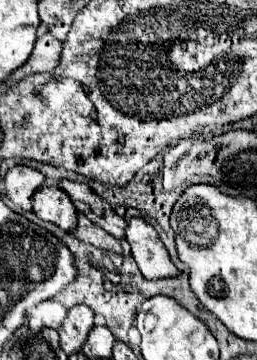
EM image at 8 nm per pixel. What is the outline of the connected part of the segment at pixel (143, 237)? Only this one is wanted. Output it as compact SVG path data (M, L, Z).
M130 218L124 238L132 248L132 258L146 278L174 276L176 268L170 262L170 256L150 222L144 218Z

